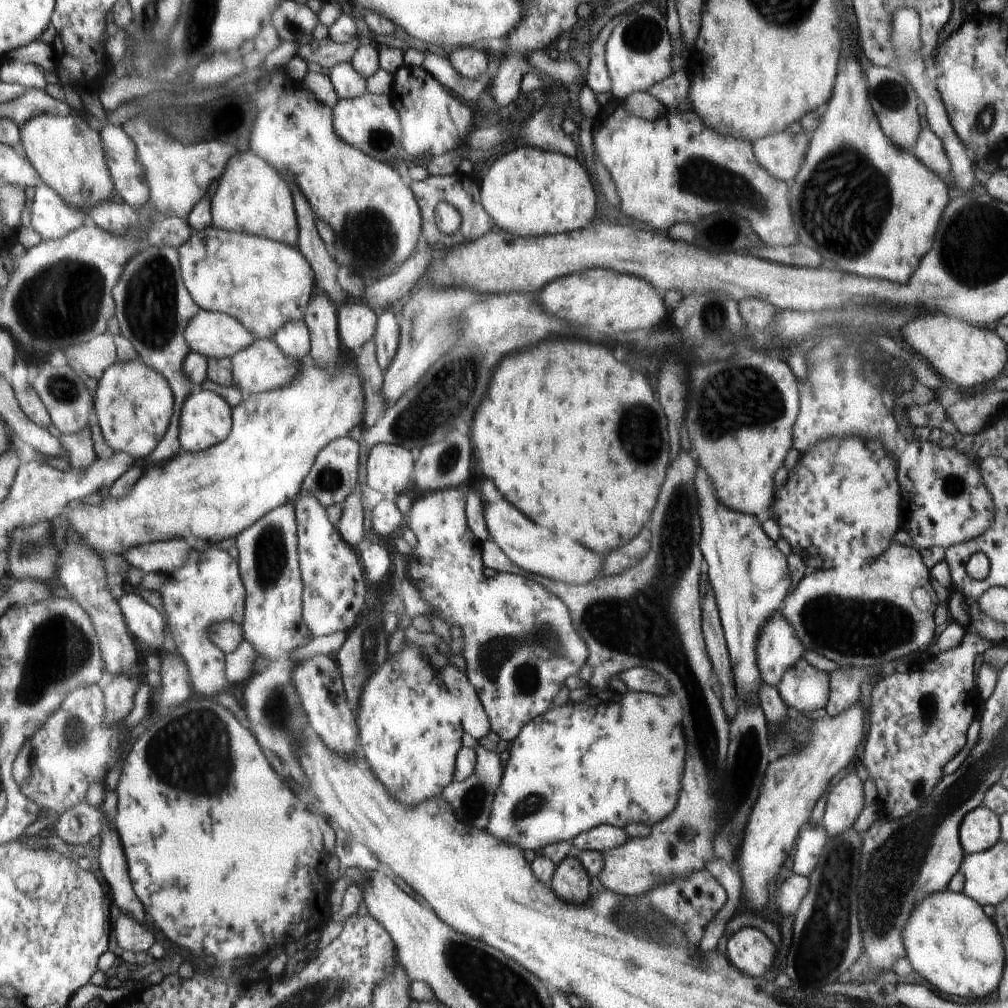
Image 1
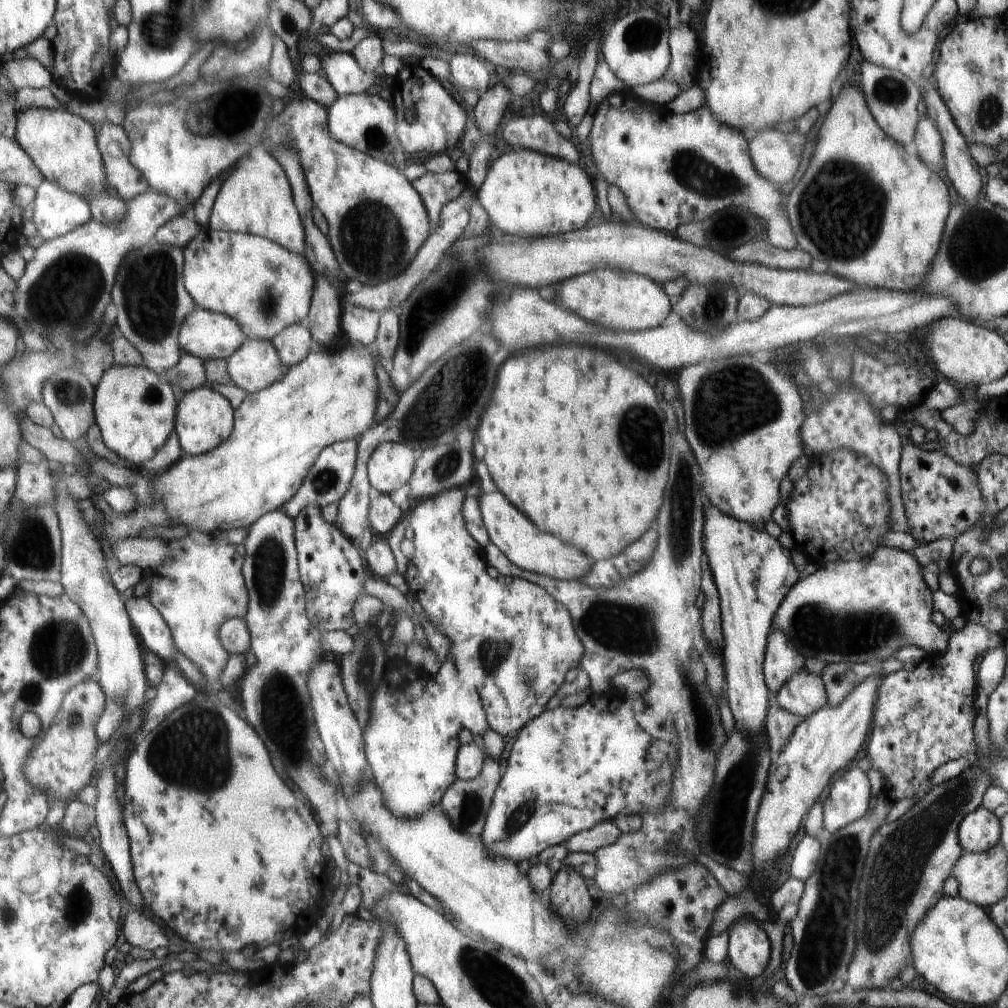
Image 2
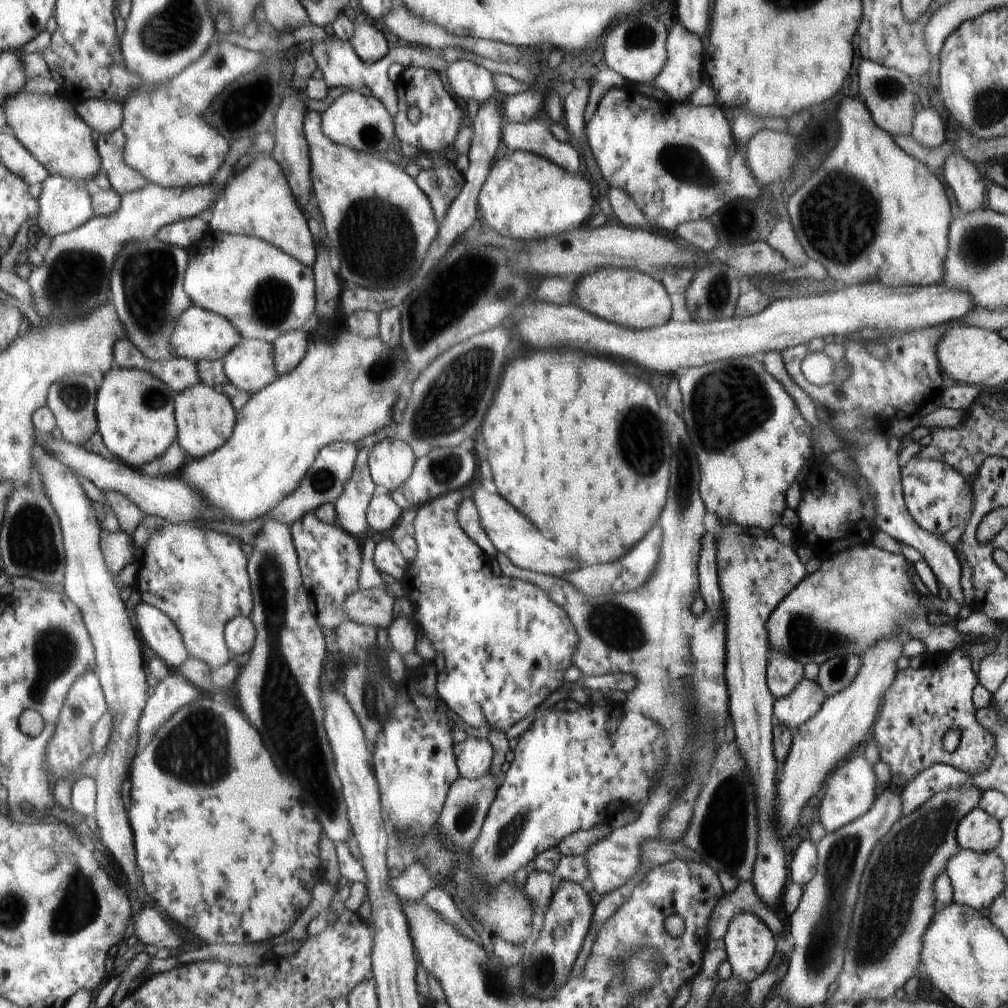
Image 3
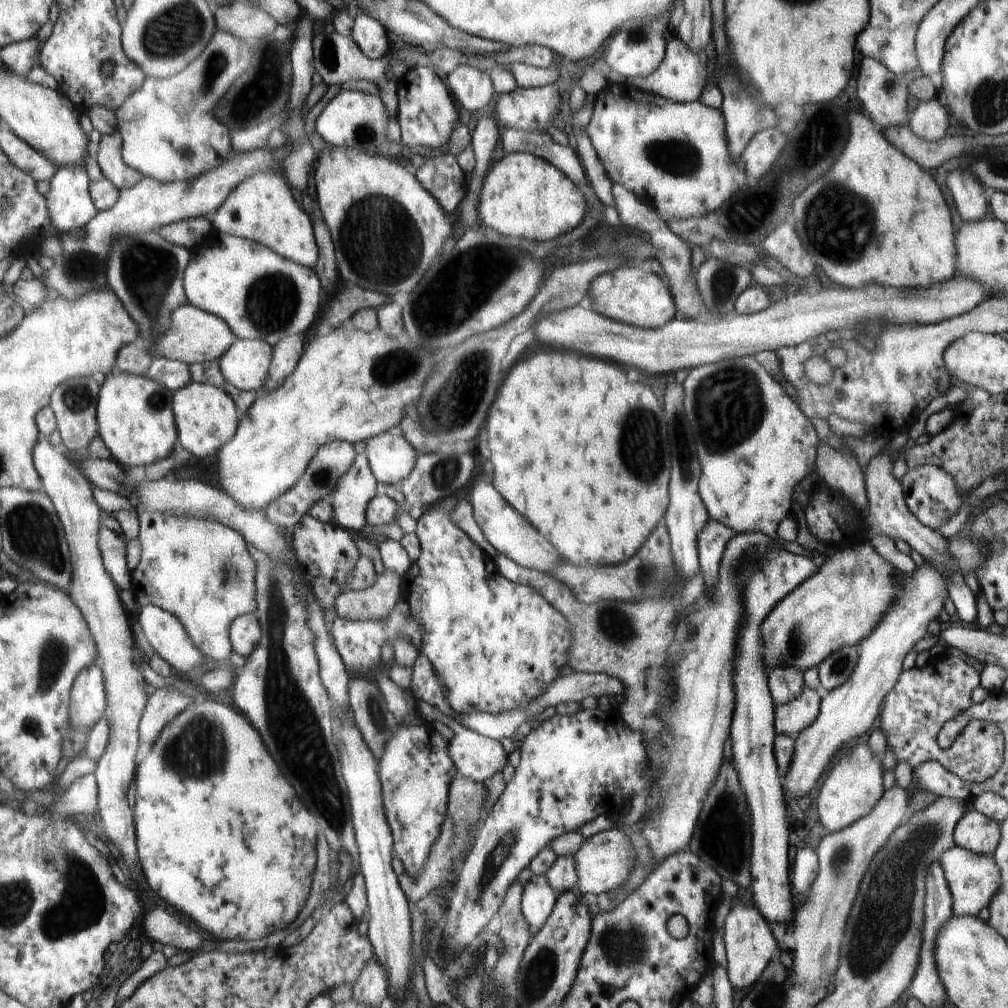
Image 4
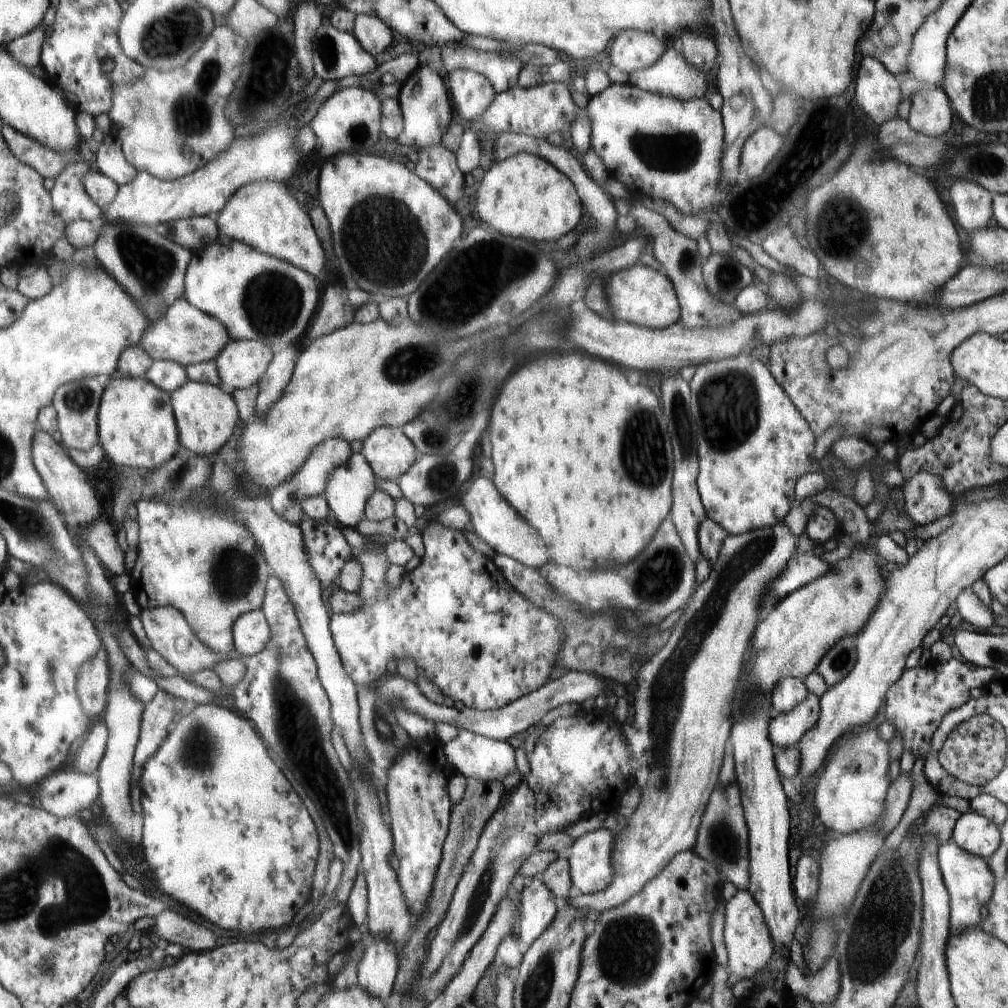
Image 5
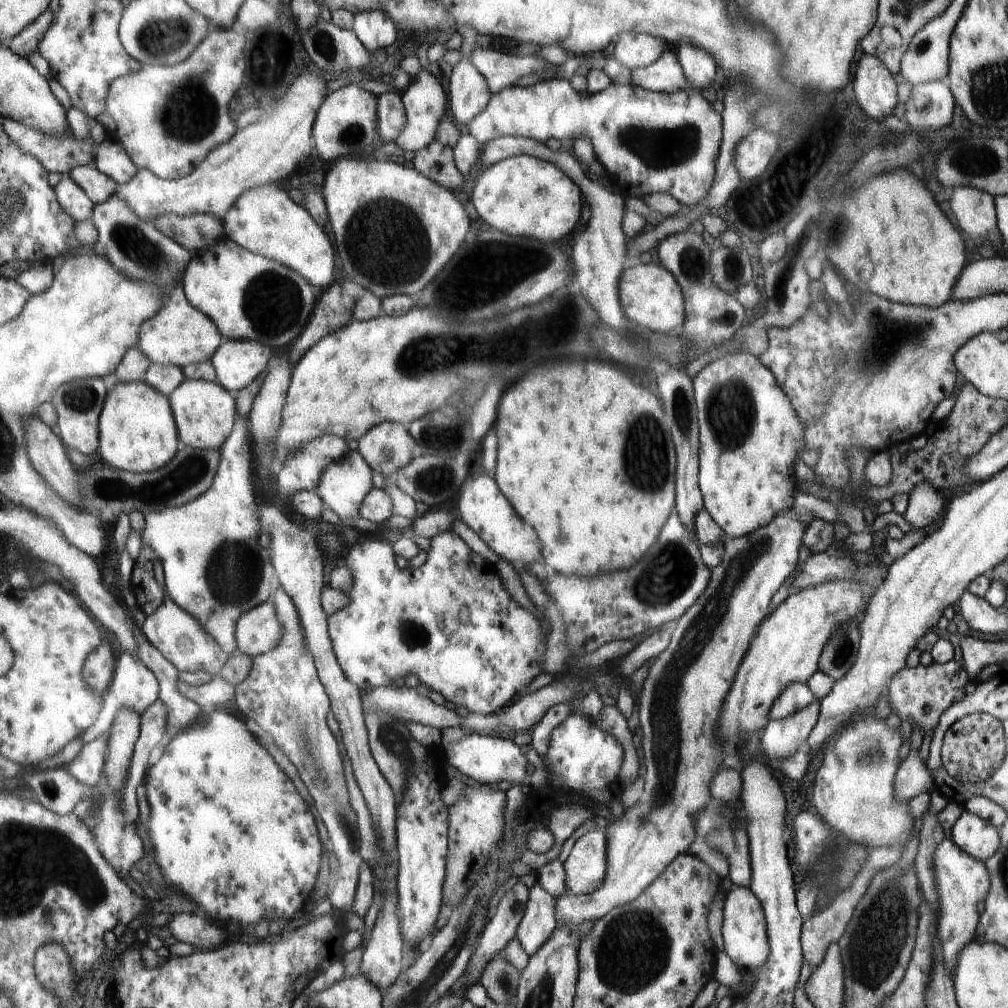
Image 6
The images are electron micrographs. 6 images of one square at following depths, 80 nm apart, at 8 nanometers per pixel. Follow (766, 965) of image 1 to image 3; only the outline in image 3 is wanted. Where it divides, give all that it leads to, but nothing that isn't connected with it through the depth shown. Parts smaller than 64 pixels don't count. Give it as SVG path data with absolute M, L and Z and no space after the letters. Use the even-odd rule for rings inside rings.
M740 913L730 921L723 941L732 976L751 982L768 968L776 952L772 933L765 921L752 913Z

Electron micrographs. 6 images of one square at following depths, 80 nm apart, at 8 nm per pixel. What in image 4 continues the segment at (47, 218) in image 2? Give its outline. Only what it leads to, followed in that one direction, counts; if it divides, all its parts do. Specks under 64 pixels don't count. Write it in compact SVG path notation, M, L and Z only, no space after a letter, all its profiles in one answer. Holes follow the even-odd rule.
M64 166L51 182L47 197L54 228L59 234L86 229L100 214L90 190L88 170L84 166Z

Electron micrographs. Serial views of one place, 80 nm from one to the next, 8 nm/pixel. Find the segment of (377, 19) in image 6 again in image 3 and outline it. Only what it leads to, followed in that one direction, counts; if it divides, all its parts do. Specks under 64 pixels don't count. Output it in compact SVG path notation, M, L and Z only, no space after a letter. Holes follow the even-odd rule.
M368 18L354 21L350 43L364 64L377 63L389 54L384 36Z

